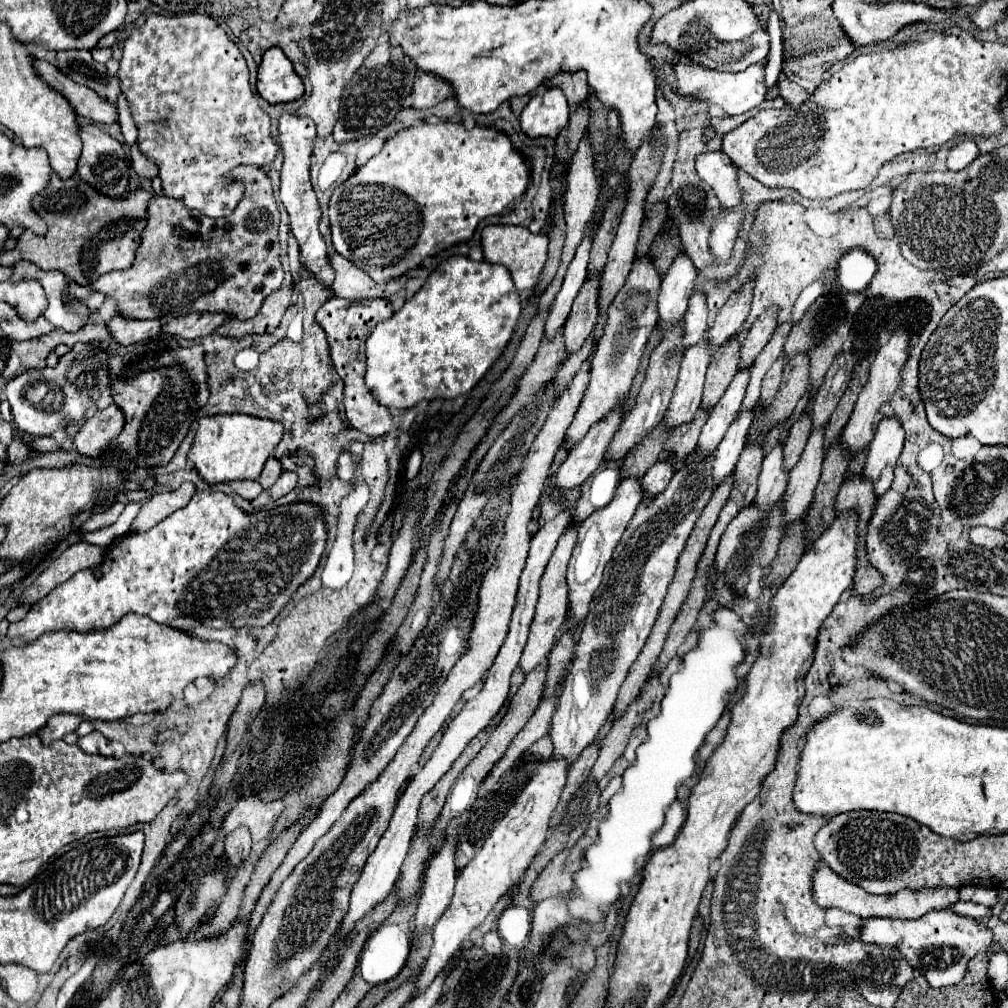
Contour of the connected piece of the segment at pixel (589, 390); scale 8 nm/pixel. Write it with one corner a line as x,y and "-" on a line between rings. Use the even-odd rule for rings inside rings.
650,255
636,257
628,281
624,289
620,289
616,301
612,301
612,309
608,309
608,325
604,327
604,337
600,337
600,345
596,347
596,357
592,359
590,383
584,391
584,399
576,411
572,425
566,431
566,441
576,445
580,437
584,437
592,423
600,421
610,409
614,409
630,391
634,375
638,371
640,357
646,349
648,337
658,321
656,301
660,295
660,273
654,267

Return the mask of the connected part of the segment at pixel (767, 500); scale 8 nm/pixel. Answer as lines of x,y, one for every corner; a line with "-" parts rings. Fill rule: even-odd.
778,443
764,457
762,463
762,473
754,501
760,503
764,511
772,509
772,505
784,495
784,485
788,485
788,473
784,473
784,467
780,467
780,453
784,453
784,447

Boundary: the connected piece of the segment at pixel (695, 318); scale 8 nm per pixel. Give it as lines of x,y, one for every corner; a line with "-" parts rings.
696,289
694,295
690,297
684,321
686,321
684,347
692,347
702,339
702,333
708,329
708,305
706,305
706,293
702,289

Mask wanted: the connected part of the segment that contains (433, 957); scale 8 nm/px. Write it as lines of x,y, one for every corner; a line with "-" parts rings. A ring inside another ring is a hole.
550,759
544,763
538,773
528,781
528,785
522,789
522,793
516,797
512,807
506,811
506,815
498,821
498,825
492,829
490,837
484,841
482,849
476,853
476,857
458,873
454,897
450,905
446,907
444,915
438,919
438,923
432,929
432,949
428,955
428,961
416,981
416,989
412,991
412,997
418,997
424,993
424,989
432,983
432,977
444,969
444,965
452,959
452,955
460,949
464,939
482,925
486,915
492,911
496,901
508,893
508,889
522,879
526,869
532,865
532,859
540,851
540,847
546,841
552,813
560,801
560,795
566,787
570,763
560,759

